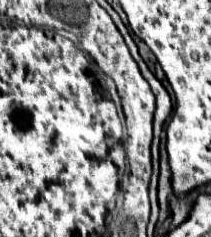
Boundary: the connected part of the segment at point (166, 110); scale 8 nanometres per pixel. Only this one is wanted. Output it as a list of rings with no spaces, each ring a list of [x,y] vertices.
[[[132,36],[124,38],[130,52],[132,52],[132,58],[136,60],[136,64],[140,66],[144,78],[148,80],[148,84],[152,86],[152,92],[156,94],[156,114],[154,114],[154,142],[152,142],[152,166],[154,166],[154,172],[152,172],[152,180],[156,178],[156,174],[160,174],[160,168],[158,168],[158,160],[160,160],[160,154],[158,154],[158,146],[160,146],[160,132],[162,132],[162,124],[164,120],[170,116],[172,112],[172,100],[170,100],[170,94],[166,92],[166,88],[162,86],[162,82],[150,72],[150,68],[146,66],[146,62],[142,60],[142,56],[138,54],[138,46],[136,42],[132,40]]]

